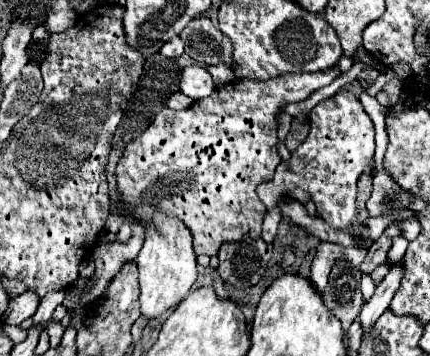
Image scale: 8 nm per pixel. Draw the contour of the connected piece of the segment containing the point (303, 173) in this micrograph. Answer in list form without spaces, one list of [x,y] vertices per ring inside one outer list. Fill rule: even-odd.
[[[341,90],[325,102],[319,102],[311,114],[311,130],[305,142],[291,152],[291,158],[281,162],[269,182],[257,186],[259,200],[271,210],[283,198],[301,202],[303,206],[313,200],[319,218],[329,226],[349,228],[357,210],[357,180],[369,168],[375,156],[375,130],[363,104],[351,90]]]

